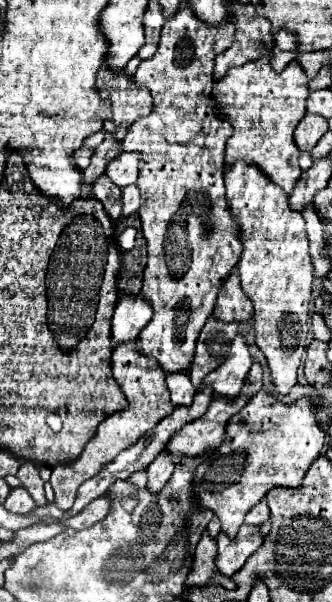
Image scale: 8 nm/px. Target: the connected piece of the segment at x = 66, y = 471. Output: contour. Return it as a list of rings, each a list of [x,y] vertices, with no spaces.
[[[128,340],[124,344],[118,344],[112,352],[114,378],[120,382],[120,386],[124,390],[124,396],[128,400],[128,408],[106,416],[98,424],[96,434],[84,446],[84,452],[80,454],[80,458],[76,458],[70,464],[56,464],[52,468],[50,484],[54,488],[54,504],[60,510],[72,508],[76,492],[84,480],[96,476],[96,472],[100,472],[102,466],[110,464],[124,448],[130,448],[132,444],[136,444],[136,440],[140,436],[144,436],[144,432],[152,430],[164,416],[170,416],[174,412],[174,406],[168,398],[168,386],[164,380],[164,376],[166,376],[164,370],[160,368],[160,364],[152,356],[142,354],[136,344],[138,344],[138,340]]]

